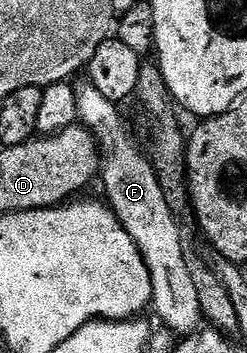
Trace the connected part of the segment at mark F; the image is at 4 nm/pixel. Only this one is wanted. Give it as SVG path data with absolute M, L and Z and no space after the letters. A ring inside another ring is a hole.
M82 80L74 86L78 97L78 122L85 126L94 136L94 141L100 147L100 182L106 189L105 201L120 220L120 224L132 236L136 248L141 252L142 259L148 270L152 282L152 310L158 313L158 318L165 329L176 336L190 336L203 325L204 319L200 312L200 299L196 296L196 288L192 285L192 276L188 273L188 266L184 264L184 239L178 228L175 214L168 208L164 200L164 192L160 188L160 180L156 180L156 172L152 168L149 157L134 144L126 135L126 126L122 123L119 107L108 96L103 96L88 80Z

